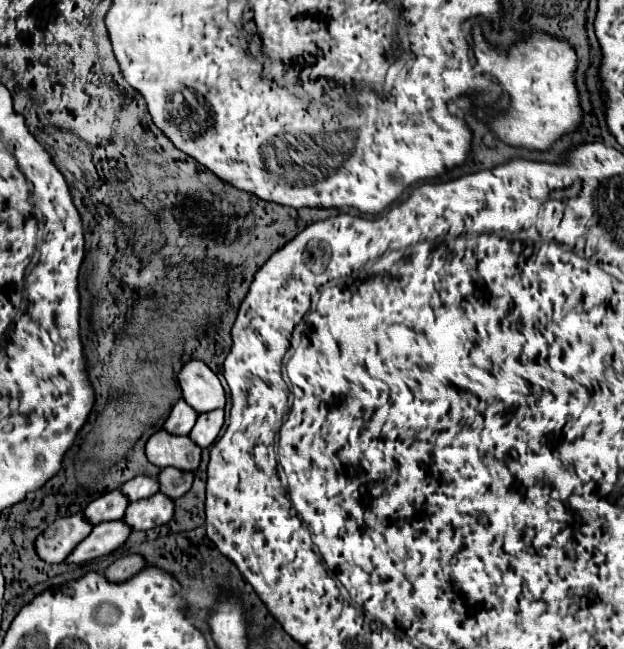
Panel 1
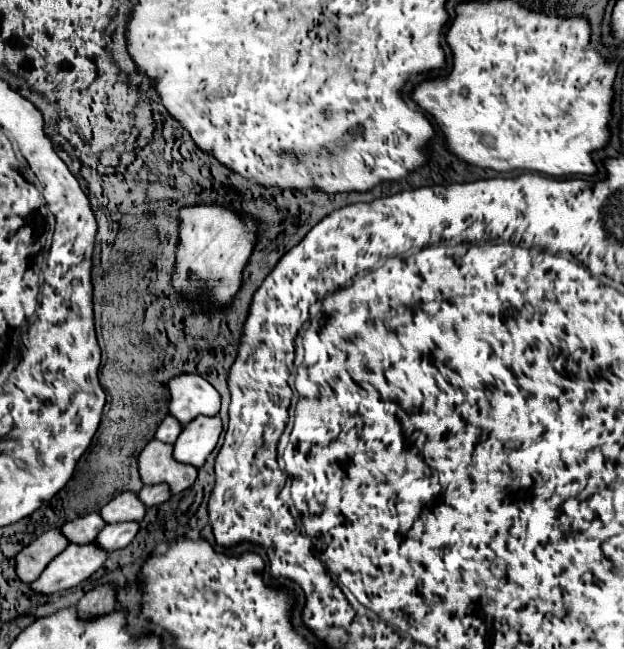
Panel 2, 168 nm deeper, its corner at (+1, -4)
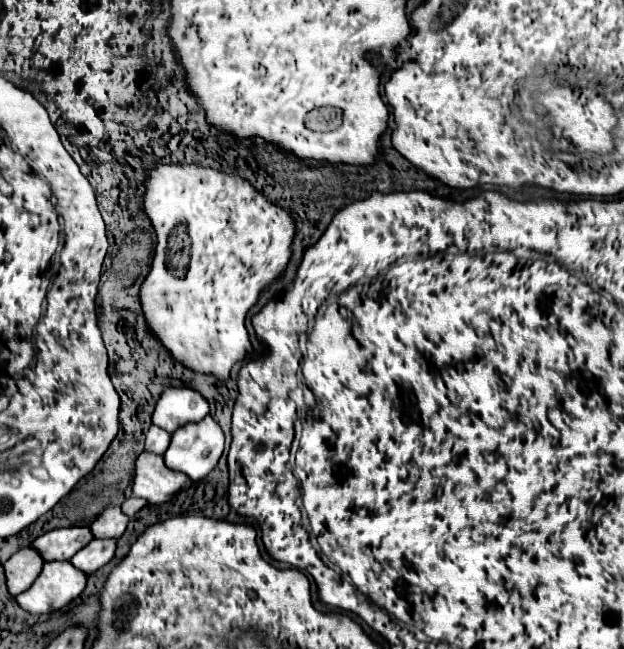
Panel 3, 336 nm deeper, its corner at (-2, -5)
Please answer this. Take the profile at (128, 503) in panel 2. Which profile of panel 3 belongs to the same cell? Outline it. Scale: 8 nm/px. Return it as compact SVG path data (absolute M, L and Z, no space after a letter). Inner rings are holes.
M120 506L114 508L106 508L92 524L90 524L90 532L94 538L120 538L126 530L128 518L126 514L122 514Z

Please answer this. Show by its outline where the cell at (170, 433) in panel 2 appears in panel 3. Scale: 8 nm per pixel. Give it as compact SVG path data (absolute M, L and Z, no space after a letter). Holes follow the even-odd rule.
M152 426L146 434L146 442L144 448L152 454L164 454L166 448L170 444L170 434L166 434L166 430L158 430L158 426Z

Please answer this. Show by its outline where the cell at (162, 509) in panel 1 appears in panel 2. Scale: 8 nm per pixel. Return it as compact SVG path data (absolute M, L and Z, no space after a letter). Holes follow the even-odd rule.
M125 521L125 523L107 525L103 529L103 533L99 533L99 539L95 543L99 543L103 549L109 549L109 553L111 553L115 549L127 547L135 539L137 531L139 531L137 521Z

